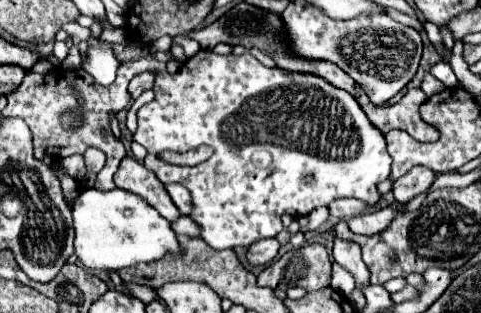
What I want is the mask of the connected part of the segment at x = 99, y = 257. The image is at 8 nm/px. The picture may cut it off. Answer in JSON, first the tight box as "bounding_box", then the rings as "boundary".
{"bounding_box":[73,188,181,272],"boundary":[[[95,188],[83,190],[73,206],[73,222],[75,254],[83,262],[83,266],[91,270],[111,272],[135,266],[139,262],[153,262],[163,258],[165,254],[181,252],[171,224],[161,218],[155,208],[151,208],[139,196],[121,188],[109,192],[101,192]]]}

